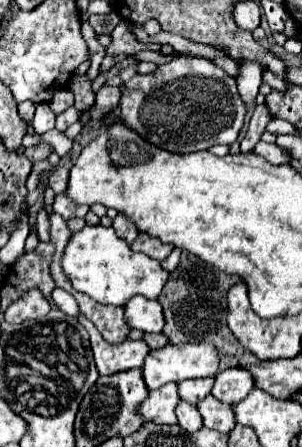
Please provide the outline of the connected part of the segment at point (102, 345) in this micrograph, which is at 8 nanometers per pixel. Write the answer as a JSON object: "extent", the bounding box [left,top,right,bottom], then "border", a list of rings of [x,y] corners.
{"extent":[79,315,149,375],"border":[[[81,315],[79,321],[91,335],[91,349],[93,349],[93,359],[99,375],[113,375],[133,367],[143,367],[143,359],[147,357],[149,351],[147,343],[139,339],[139,341],[123,341],[111,345],[99,335],[95,325],[89,319],[85,319],[85,315]]]}

